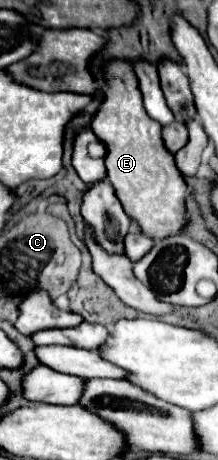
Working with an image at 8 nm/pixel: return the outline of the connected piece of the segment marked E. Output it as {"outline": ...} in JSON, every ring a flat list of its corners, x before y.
{"outline":[[114,60,114,62,104,64,102,72,104,72,104,84,106,84,104,100,98,106,90,128,106,146,106,178,116,188,116,196,120,198,126,214,140,224,144,234,154,236,154,238,166,238,166,236,184,232,186,182,174,164,174,156,162,144,162,136,160,136,162,126,156,120,152,120,146,108,142,106,142,94,138,90,138,78,134,74,132,64,128,64,128,60]]}

